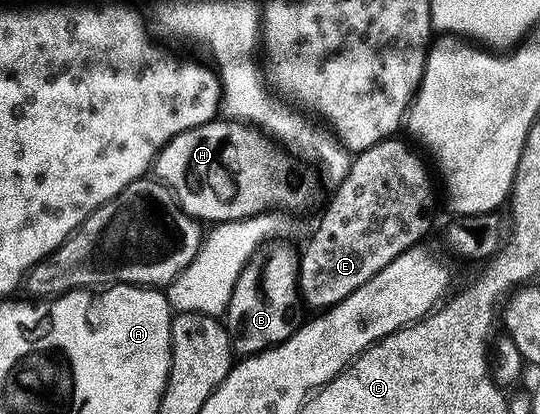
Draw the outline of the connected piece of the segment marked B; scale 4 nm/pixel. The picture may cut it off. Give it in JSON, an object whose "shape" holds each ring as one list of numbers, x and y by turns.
{"shape":[[279,239,269,242,252,257,241,282,235,287,228,311,223,314,223,324,238,358,254,357,287,343,299,328,297,305,299,309,301,259,298,250,288,249,282,243]]}

